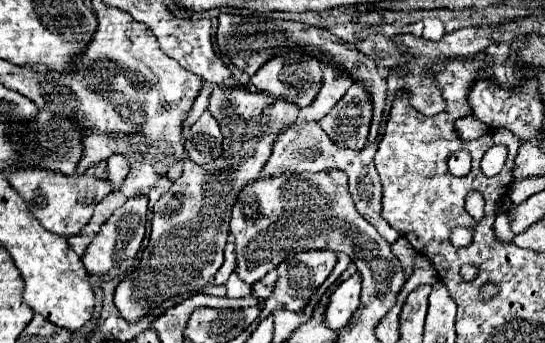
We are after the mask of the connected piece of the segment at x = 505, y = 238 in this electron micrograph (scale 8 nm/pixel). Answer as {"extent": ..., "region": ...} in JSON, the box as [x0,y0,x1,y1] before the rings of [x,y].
{"extent":[496,210,514,242],"region":[[[504,210],[496,216],[496,232],[498,232],[498,238],[502,238],[502,242],[510,242],[514,238],[514,232],[510,230],[510,220]]]}

